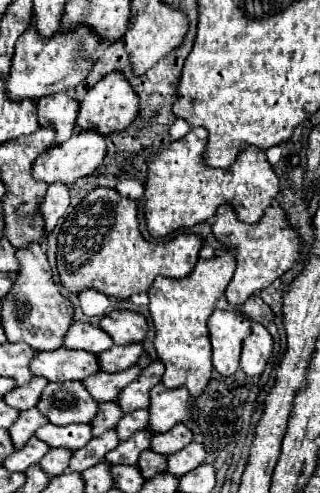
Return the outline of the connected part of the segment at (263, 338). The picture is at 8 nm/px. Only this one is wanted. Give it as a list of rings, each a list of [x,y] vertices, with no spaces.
[[[253,323],[253,331],[243,345],[243,355],[241,355],[243,371],[249,377],[259,377],[265,371],[271,353],[273,353],[271,333],[261,323]]]

